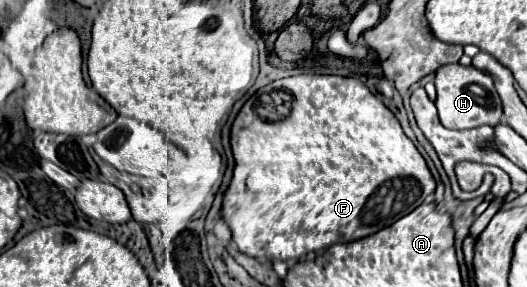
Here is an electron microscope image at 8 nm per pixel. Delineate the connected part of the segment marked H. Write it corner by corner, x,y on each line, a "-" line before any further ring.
461,63
443,65
435,73
435,87
437,87
437,99
435,105
439,109
439,119
447,129
471,129
479,125
497,125
501,121
503,109
501,99
493,87
493,81
489,75
475,67
465,67

